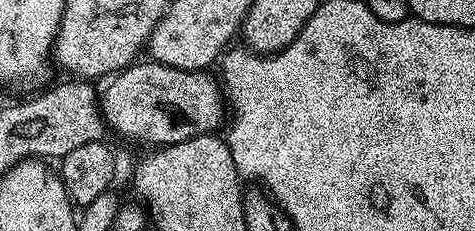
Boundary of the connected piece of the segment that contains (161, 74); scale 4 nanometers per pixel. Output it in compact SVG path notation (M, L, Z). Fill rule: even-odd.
M136 61L106 80L101 110L104 123L112 132L155 143L151 145L166 145L209 135L224 126L225 92L216 76L214 79L207 75L211 73L206 70L182 71L164 63L146 62Z

